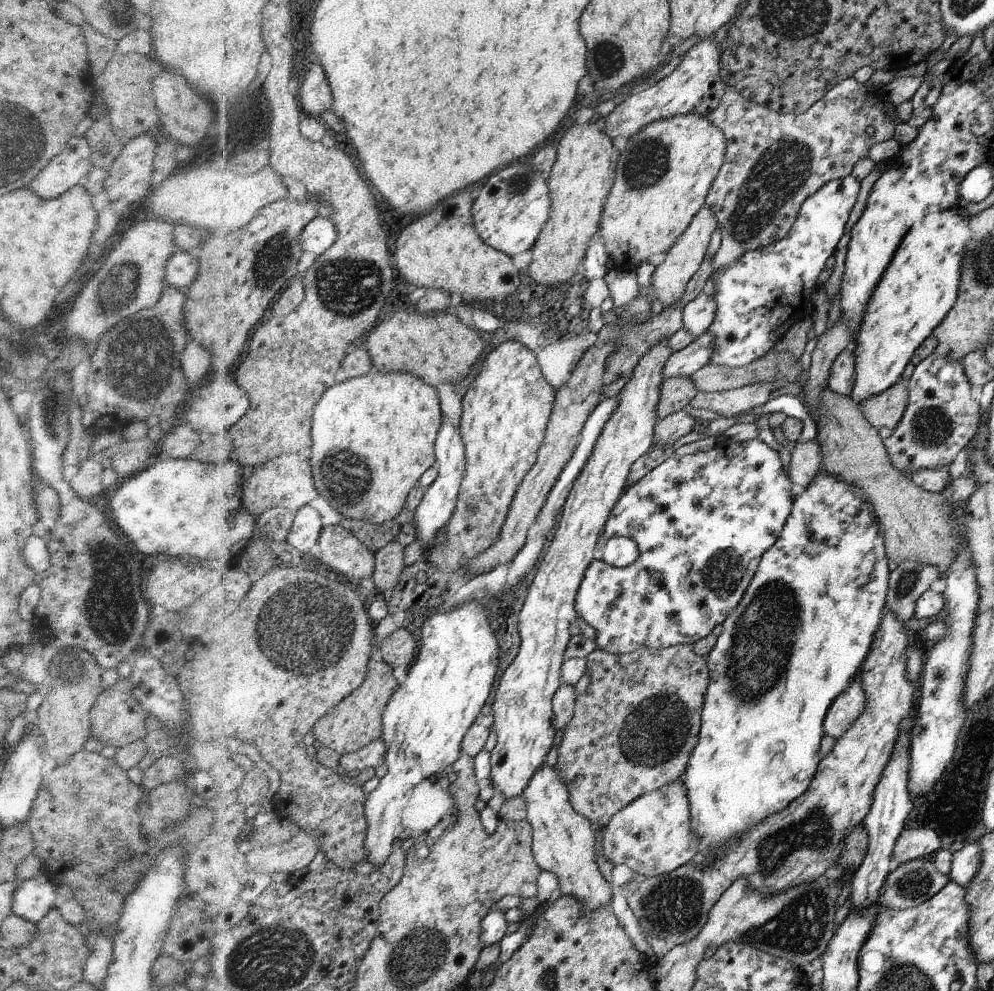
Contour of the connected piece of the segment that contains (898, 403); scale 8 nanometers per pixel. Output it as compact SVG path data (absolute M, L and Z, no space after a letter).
M896 382L888 390L881 392L860 403L860 410L865 419L877 430L882 428L895 429L901 422L909 404L908 384Z

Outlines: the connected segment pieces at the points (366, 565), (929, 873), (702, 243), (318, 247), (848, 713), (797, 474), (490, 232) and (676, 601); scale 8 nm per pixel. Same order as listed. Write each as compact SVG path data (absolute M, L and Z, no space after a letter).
M328 525L322 530L322 536L318 540L321 560L331 570L332 574L346 579L352 584L361 582L364 578L372 578L377 571L377 556L366 543L361 540L360 534L341 525Z
M912 859L886 875L879 901L884 908L912 908L938 894L949 882L949 876L942 874L930 859Z
M708 205L703 206L697 212L693 222L689 224L688 230L677 239L677 242L668 250L664 261L655 268L652 277L652 295L660 299L664 309L679 301L679 298L684 294L688 281L703 263L710 238L719 226L713 210Z
M316 218L310 226L306 226L301 234L304 258L300 262L300 275L305 275L338 239L339 228L332 218Z
M854 677L838 700L834 699L834 708L830 708L830 716L826 717L825 734L835 740L850 728L864 712L866 697L861 682Z
M815 439L796 441L791 448L790 476L800 490L805 489L814 477L824 471L823 454Z
M515 162L498 174L489 176L484 184L477 188L473 202L473 223L477 233L487 245L508 256L522 254L537 242L538 235L544 230L549 219L552 201L549 197L549 185L540 172L523 162Z
M758 438L747 442L728 442L728 446L715 446L708 452L700 452L694 456L674 454L648 472L634 486L629 487L625 495L617 500L616 506L610 513L609 520L605 524L604 537L608 539L626 537L633 540L639 550L638 558L626 568L612 568L606 561L594 559L585 572L585 578L582 579L581 588L577 594L577 614L596 630L596 637L593 639L596 646L614 655L625 655L640 651L644 647L663 649L674 645L693 645L697 640L708 636L718 624L723 624L742 600L762 555L776 542L779 532L784 530L785 523L788 522L791 514L790 508L793 508L790 490L792 490L792 482L782 468L778 452Z

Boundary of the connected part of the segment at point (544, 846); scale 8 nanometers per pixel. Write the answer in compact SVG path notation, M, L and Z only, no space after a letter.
M546 766L535 773L523 794L526 803L527 820L533 825L533 853L542 871L554 873L559 878L562 895L574 897L579 901L586 913L596 911L612 900L610 884L604 882L598 865L594 862L596 836L594 825L578 813L570 802L569 788L561 780L559 771Z

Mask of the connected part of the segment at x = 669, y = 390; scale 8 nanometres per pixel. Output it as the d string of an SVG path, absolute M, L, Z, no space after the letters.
M689 376L664 378L658 406L658 420L683 411L697 394L694 380Z

